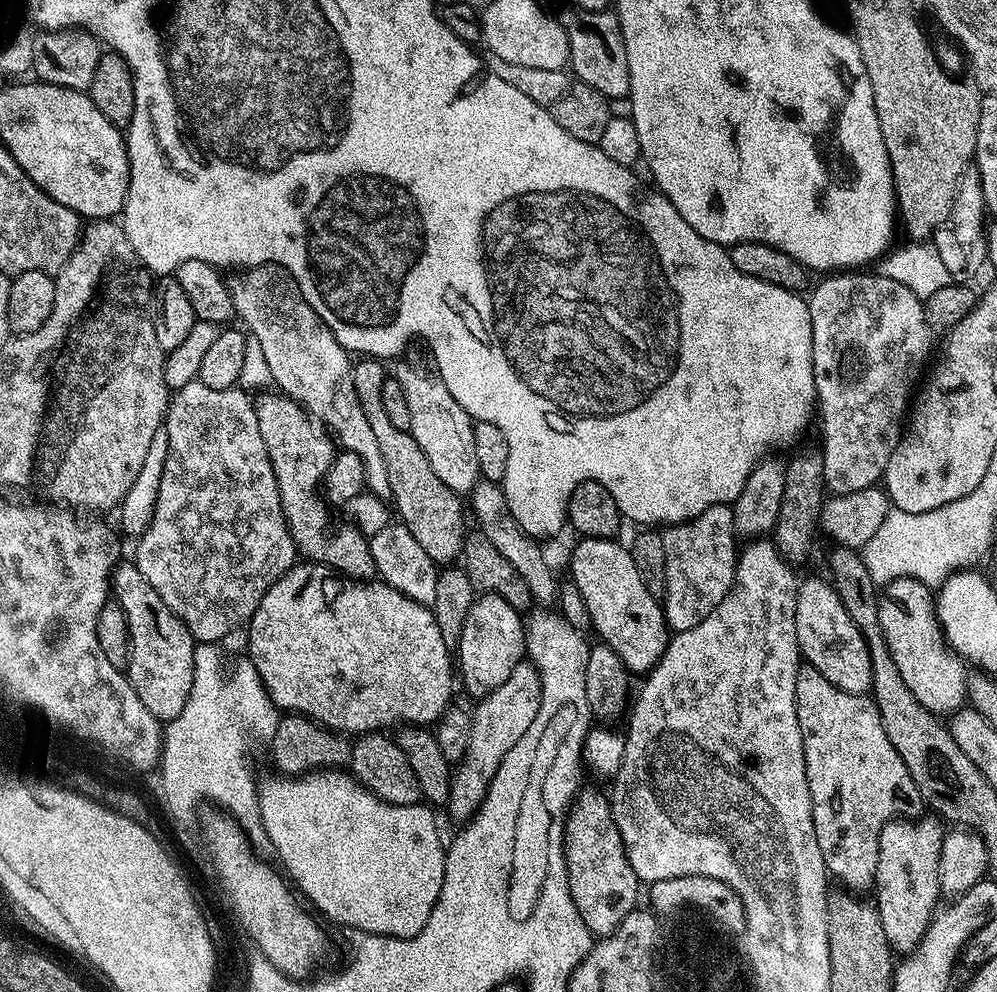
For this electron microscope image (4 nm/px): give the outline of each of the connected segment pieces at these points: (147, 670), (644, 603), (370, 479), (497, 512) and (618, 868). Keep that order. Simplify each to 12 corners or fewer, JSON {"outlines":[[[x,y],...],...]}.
{"outlines":[[[135,563],[110,592],[126,675],[154,718],[182,714],[197,641]],[[615,539],[572,552],[591,627],[629,673],[670,639],[664,609]],[[276,264],[227,281],[277,384],[391,497],[353,357]],[[499,483],[472,487],[478,531],[540,606],[558,596],[543,550],[518,526]],[[609,797],[568,809],[570,898],[593,937],[638,908]]]}

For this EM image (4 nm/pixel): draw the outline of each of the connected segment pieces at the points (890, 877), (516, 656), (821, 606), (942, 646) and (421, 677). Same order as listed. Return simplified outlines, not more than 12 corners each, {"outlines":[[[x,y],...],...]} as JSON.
{"outlines":[[[893,818],[874,903],[893,953],[913,952],[942,896],[945,825]],[[493,592],[473,599],[458,676],[474,697],[525,659],[521,609]],[[827,579],[799,581],[800,655],[861,694],[867,643]],[[909,576],[879,597],[886,646],[914,697],[965,707],[970,672]],[[297,562],[246,625],[277,709],[337,734],[432,726],[431,607]]]}

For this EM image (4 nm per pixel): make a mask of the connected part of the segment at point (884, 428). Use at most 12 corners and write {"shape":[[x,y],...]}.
{"shape":[[868,270],[807,297],[824,483],[873,487],[932,352]]}

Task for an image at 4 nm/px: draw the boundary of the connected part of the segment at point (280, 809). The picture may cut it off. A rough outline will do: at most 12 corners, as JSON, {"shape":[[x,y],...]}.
{"shape":[[344,770],[261,779],[260,824],[325,921],[420,933],[431,807]]}

